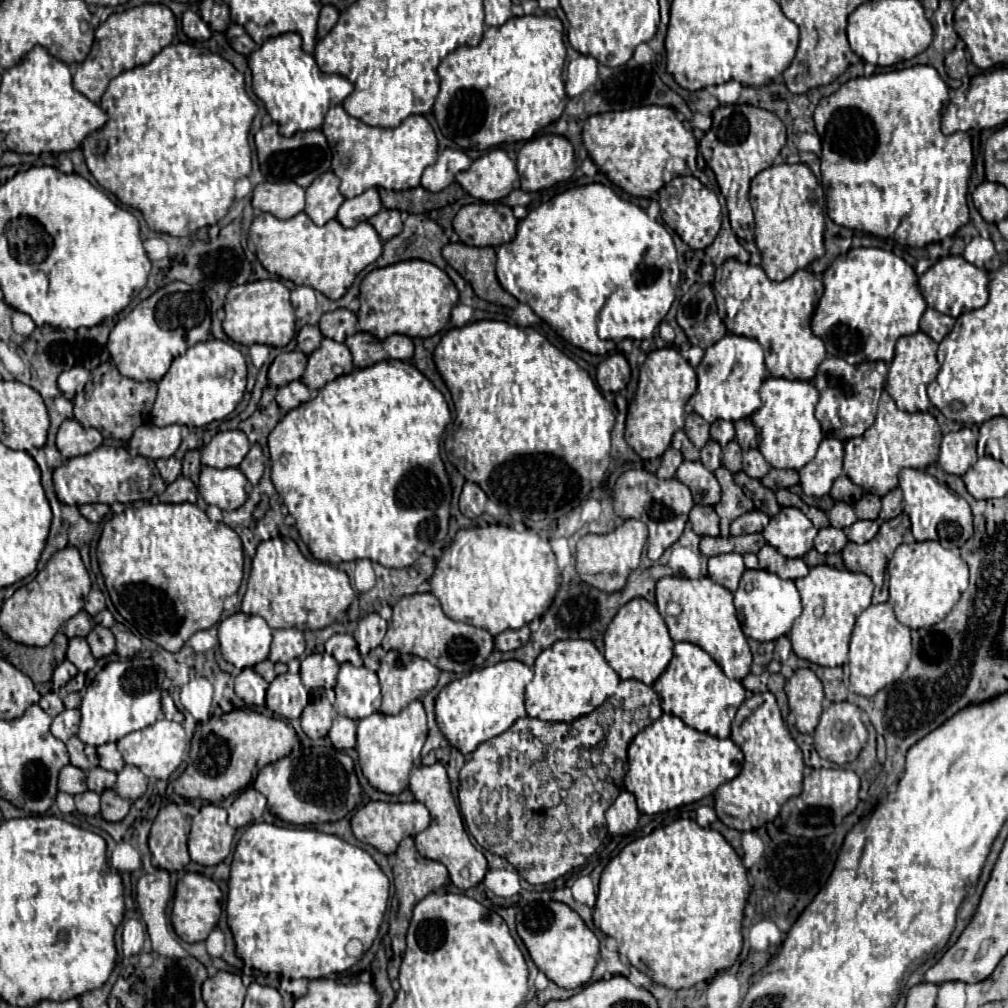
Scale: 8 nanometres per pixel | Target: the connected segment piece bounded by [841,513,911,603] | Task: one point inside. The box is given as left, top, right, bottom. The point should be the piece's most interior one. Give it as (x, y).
(871, 557)

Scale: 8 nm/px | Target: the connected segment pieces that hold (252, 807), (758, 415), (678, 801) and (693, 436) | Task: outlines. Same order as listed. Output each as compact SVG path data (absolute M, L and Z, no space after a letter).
M251 785L241 791L241 795L233 801L229 811L229 825L231 827L245 827L253 821L261 821L261 815L265 811L265 797L255 791Z
M767 377L759 389L763 407L753 413L753 425L759 437L759 451L775 469L801 469L807 465L823 439L821 425L815 419L815 405L819 401L819 391L809 381L791 381Z
M663 713L659 721L651 723L631 741L625 789L637 797L641 813L653 815L711 795L719 785L735 779L741 767L743 753L731 739L699 733L679 717Z
M691 413L687 415L687 421L685 421L685 433L691 439L691 443L697 449L701 449L709 441L709 423L697 413Z

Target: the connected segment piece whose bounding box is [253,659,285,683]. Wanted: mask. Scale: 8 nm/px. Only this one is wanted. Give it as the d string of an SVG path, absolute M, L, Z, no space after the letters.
M265 659L265 661L261 661L261 663L257 663L255 667L253 667L265 681L273 681L279 673L283 673L285 671L285 665L279 665L279 663L273 663L273 661L269 661L269 659Z

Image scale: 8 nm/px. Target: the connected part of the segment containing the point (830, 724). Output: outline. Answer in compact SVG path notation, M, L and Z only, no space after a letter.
M849 701L831 703L821 715L813 739L815 749L823 759L839 765L855 761L867 739L859 707Z

